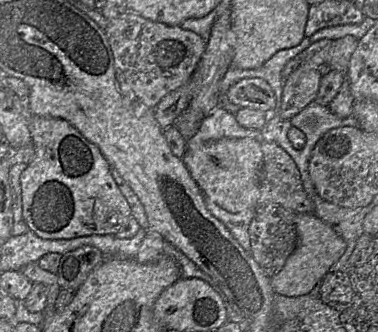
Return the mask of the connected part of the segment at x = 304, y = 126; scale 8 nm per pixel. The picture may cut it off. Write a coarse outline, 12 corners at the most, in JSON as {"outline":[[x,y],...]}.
{"outline":[[311,102],[289,122],[306,136],[307,155],[329,130],[353,123]]}

